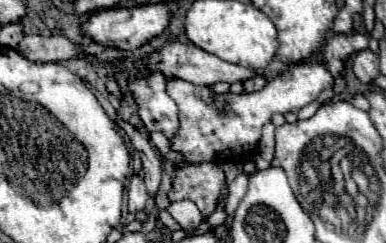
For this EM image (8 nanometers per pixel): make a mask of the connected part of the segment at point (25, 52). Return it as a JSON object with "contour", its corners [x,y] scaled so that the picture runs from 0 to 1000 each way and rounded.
{"contour":[[[75,140],[65,148],[44,214],[80,255],[158,255],[158,247],[184,247],[199,230],[194,189],[168,156],[168,148],[101,148],[101,140]]]}

